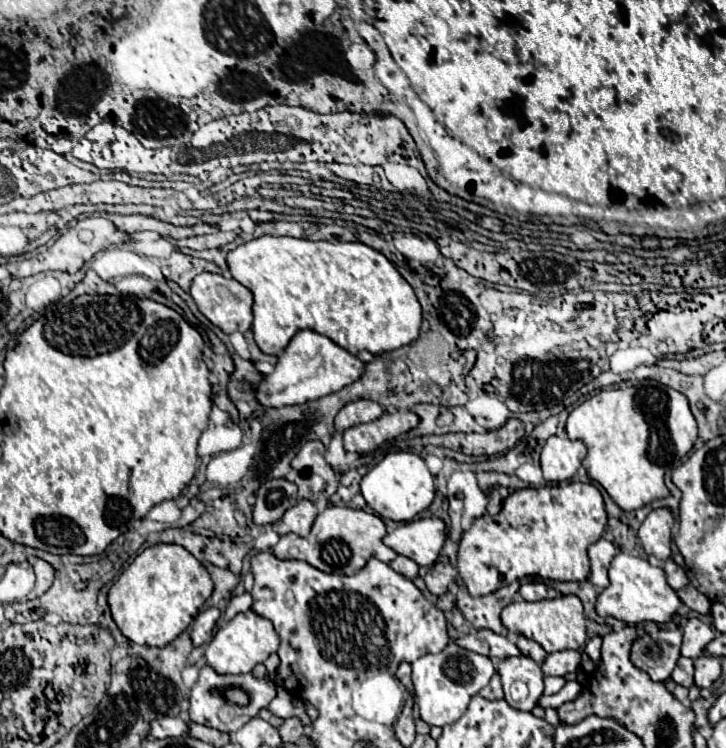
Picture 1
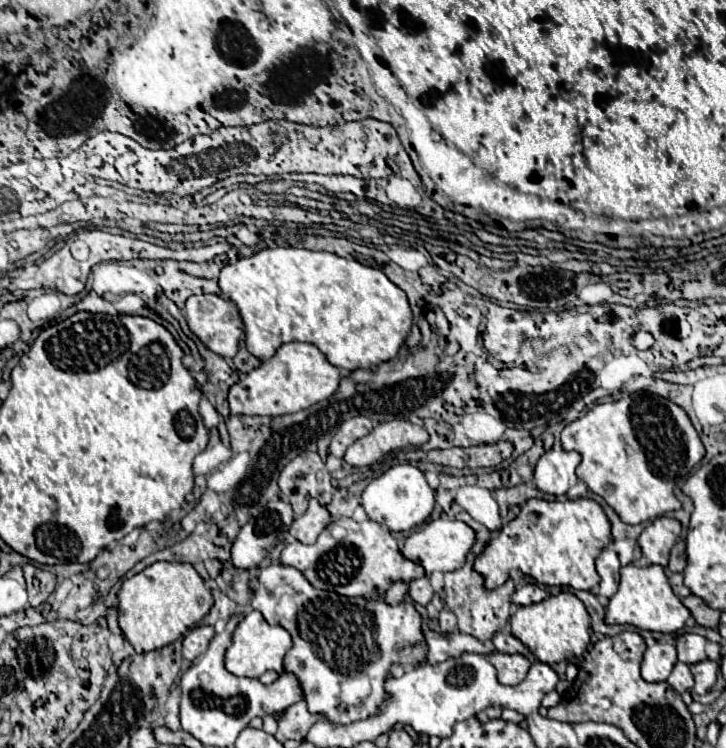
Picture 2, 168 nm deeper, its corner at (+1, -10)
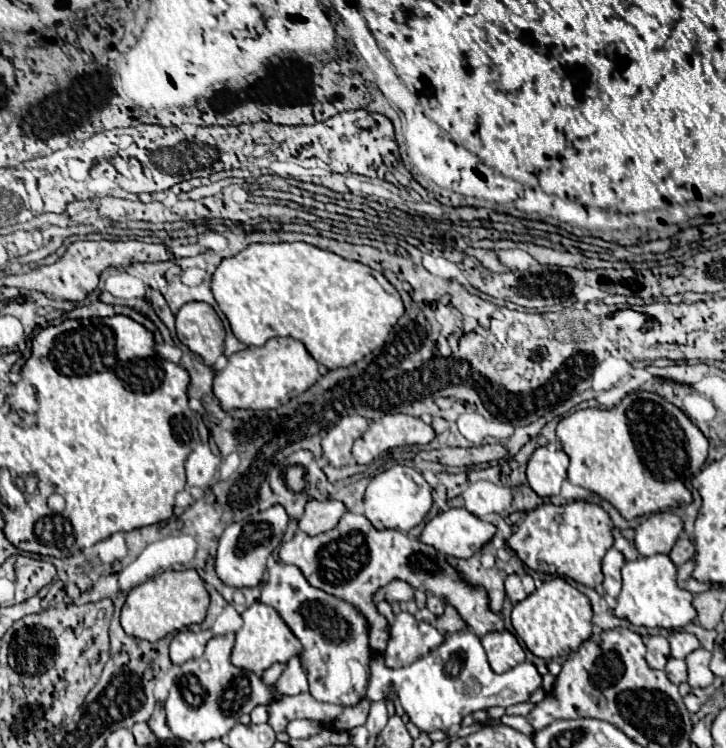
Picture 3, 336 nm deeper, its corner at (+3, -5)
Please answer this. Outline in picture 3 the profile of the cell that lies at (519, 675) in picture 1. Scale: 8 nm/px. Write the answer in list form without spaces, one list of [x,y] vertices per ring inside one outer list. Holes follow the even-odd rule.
[[[508,629],[486,633],[482,637],[482,645],[486,649],[488,663],[496,673],[504,673],[524,661],[524,649]]]

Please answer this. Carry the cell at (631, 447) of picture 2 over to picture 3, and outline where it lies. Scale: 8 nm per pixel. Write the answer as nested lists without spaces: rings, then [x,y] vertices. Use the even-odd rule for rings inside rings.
[[[648,391],[630,393],[612,409],[580,409],[560,419],[556,439],[562,451],[570,457],[568,481],[610,501],[626,519],[692,503],[686,477],[692,477],[698,473],[698,469],[702,469],[710,447],[702,431],[676,405]]]

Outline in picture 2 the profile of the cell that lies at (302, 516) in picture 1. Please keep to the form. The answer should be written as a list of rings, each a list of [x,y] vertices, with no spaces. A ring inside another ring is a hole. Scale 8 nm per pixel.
[[[310,500],[308,510],[294,518],[292,526],[290,526],[290,536],[300,540],[302,544],[314,544],[316,538],[320,536],[320,532],[328,526],[330,522],[330,514],[324,506],[320,506],[316,500]]]

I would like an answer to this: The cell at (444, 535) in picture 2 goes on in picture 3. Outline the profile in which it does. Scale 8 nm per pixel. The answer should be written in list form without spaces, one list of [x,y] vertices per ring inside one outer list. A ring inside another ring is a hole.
[[[448,509],[438,513],[422,531],[420,541],[446,555],[468,559],[478,553],[496,533],[496,527],[468,513],[466,509]]]

